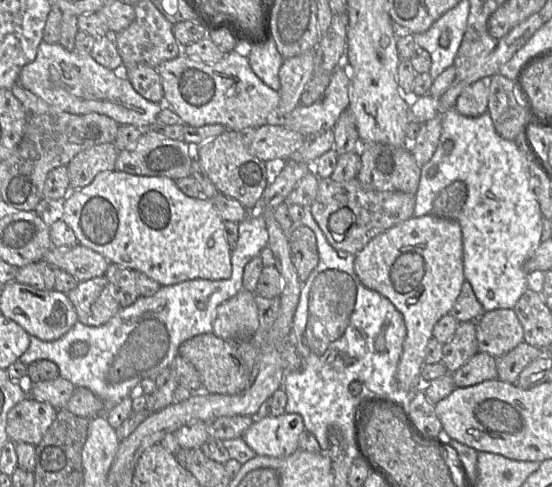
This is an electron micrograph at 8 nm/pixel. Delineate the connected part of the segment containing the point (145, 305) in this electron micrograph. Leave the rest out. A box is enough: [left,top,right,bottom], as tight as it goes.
[18,212,268,415]

